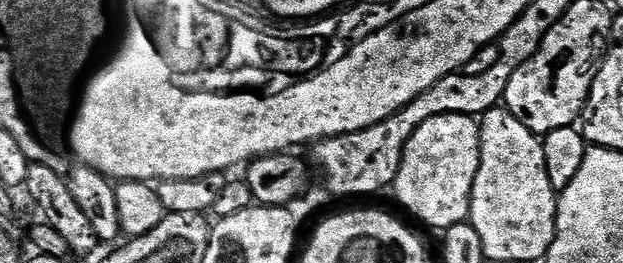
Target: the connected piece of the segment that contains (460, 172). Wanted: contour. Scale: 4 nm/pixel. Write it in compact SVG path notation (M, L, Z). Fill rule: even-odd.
M445 113L439 117L429 117L416 131L410 134L405 147L400 151L396 172L392 182L392 190L398 201L418 221L438 231L445 231L454 224L465 222L470 215L470 192L476 179L479 163L479 122L472 117L459 113Z

